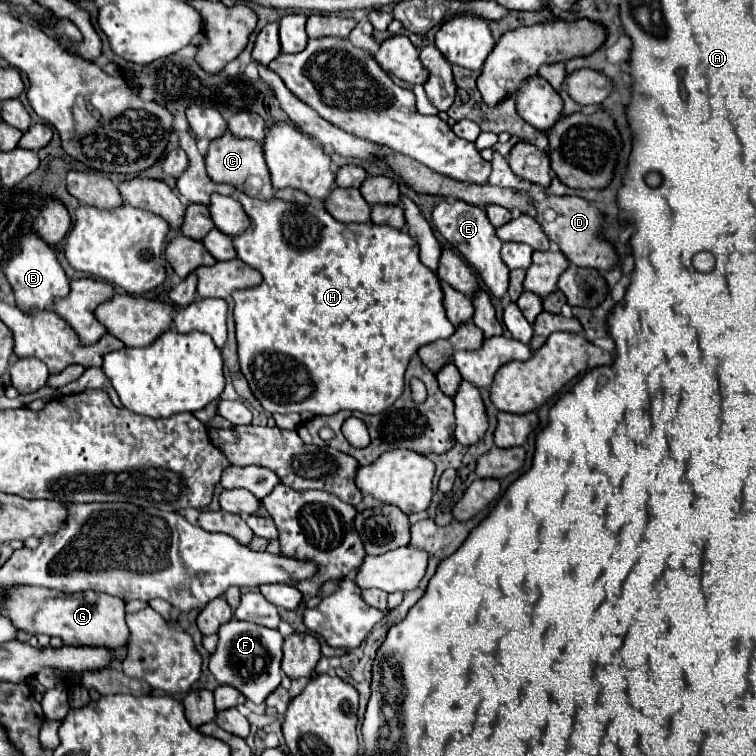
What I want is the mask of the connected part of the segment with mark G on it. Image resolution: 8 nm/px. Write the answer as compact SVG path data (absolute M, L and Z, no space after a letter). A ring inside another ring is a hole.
M21 588L13 590L5 602L5 612L15 626L31 634L47 634L63 640L65 646L93 646L117 650L129 642L129 626L125 622L125 602L99 594L99 592L81 592L73 596L57 594L47 588Z

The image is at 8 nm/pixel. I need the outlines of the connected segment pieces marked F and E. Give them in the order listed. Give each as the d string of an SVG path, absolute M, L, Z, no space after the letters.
M233 618L229 624L219 628L219 646L215 654L211 654L209 670L221 684L231 684L251 702L261 704L281 684L282 645L283 636L277 630Z
M453 198L441 200L433 208L433 224L441 232L441 236L445 240L449 240L449 244L461 254L461 258L479 272L479 276L483 278L483 282L487 284L491 294L501 300L509 288L509 268L503 264L503 260L499 256L501 240L497 238L495 228L491 226L485 210L479 206L471 206L463 200L453 200Z

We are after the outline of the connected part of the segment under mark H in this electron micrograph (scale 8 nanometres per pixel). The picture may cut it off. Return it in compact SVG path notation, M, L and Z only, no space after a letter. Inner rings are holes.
M239 196L245 212L251 218L251 228L235 236L235 250L239 258L251 268L263 274L263 282L255 288L233 292L235 300L235 326L237 326L237 344L239 344L239 364L241 372L249 380L249 386L261 406L271 414L289 414L289 412L311 412L311 414L335 414L339 410L359 410L363 414L381 414L387 410L405 388L405 370L409 360L419 352L421 346L435 342L439 338L451 338L455 334L455 326L449 322L443 308L443 288L441 280L433 270L427 270L423 262L419 262L419 246L411 240L407 232L399 232L391 226L377 226L373 222L367 224L341 224L337 222L323 206L297 206L283 200L273 198L271 202L261 202L257 198Z

